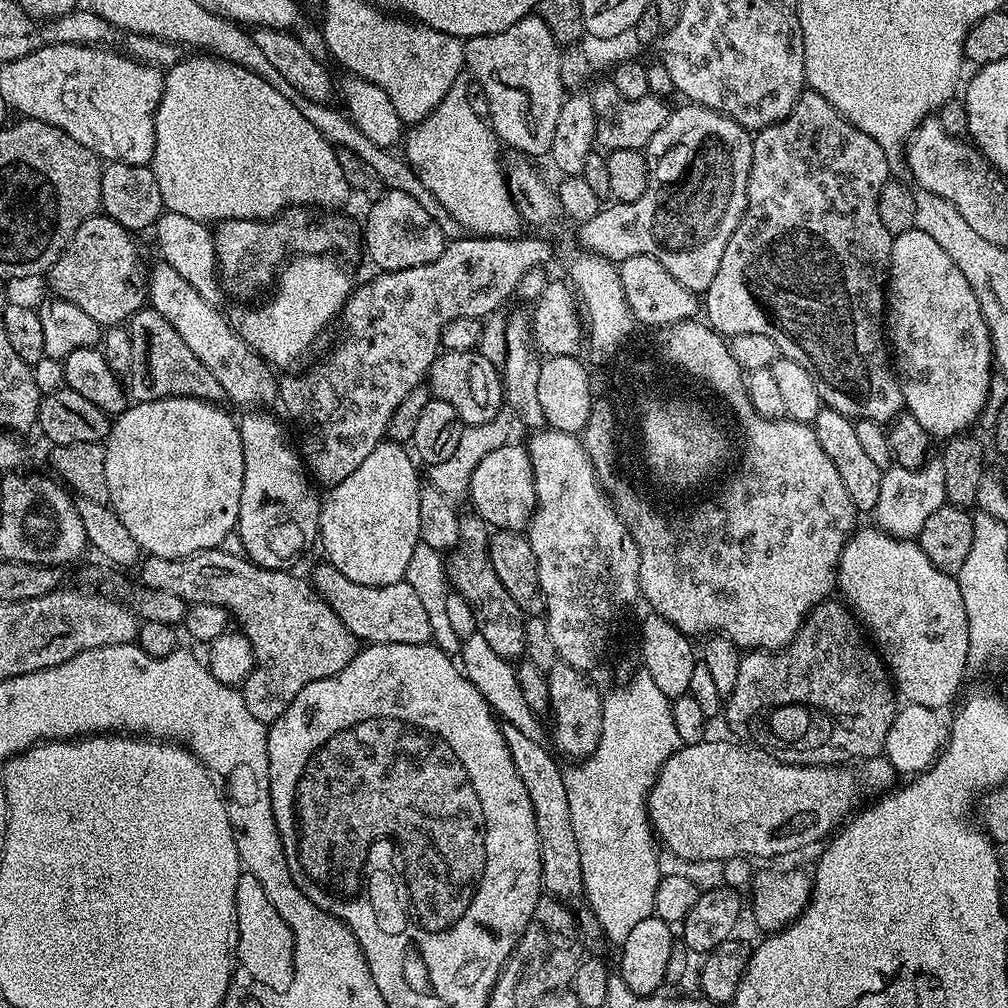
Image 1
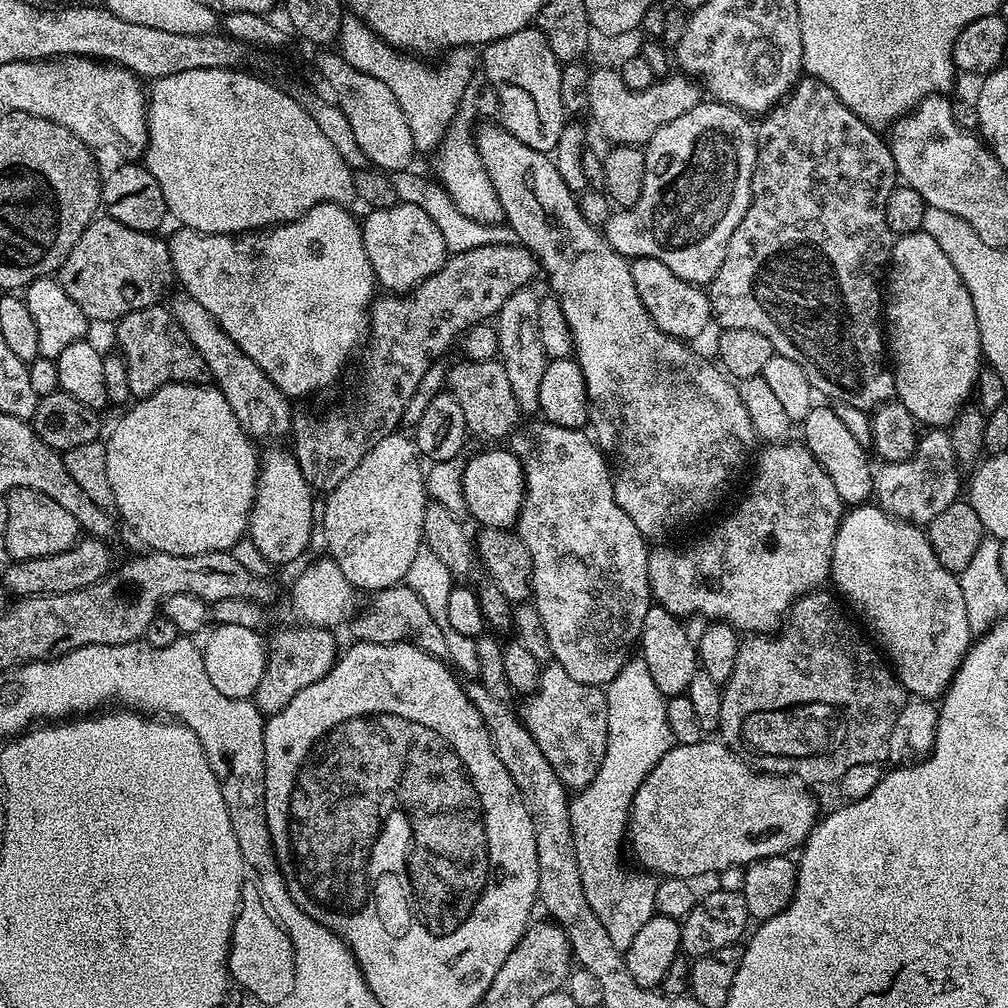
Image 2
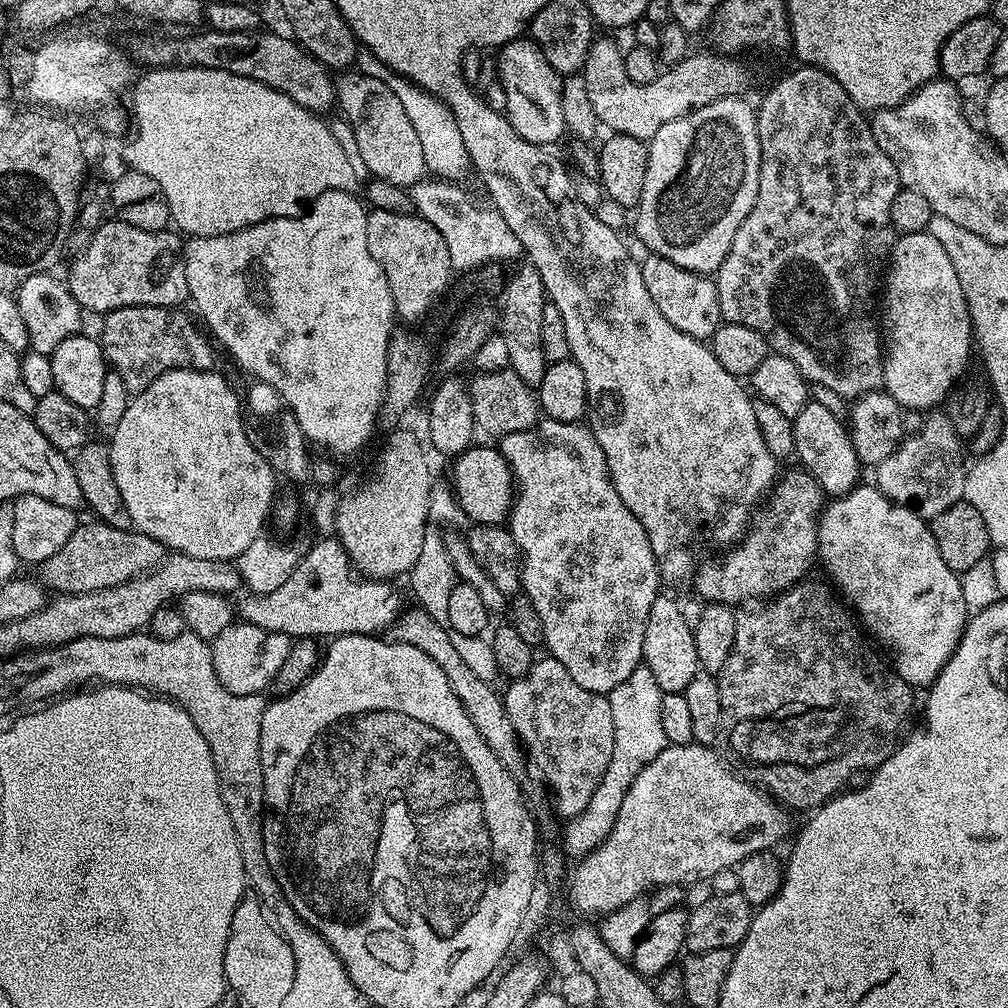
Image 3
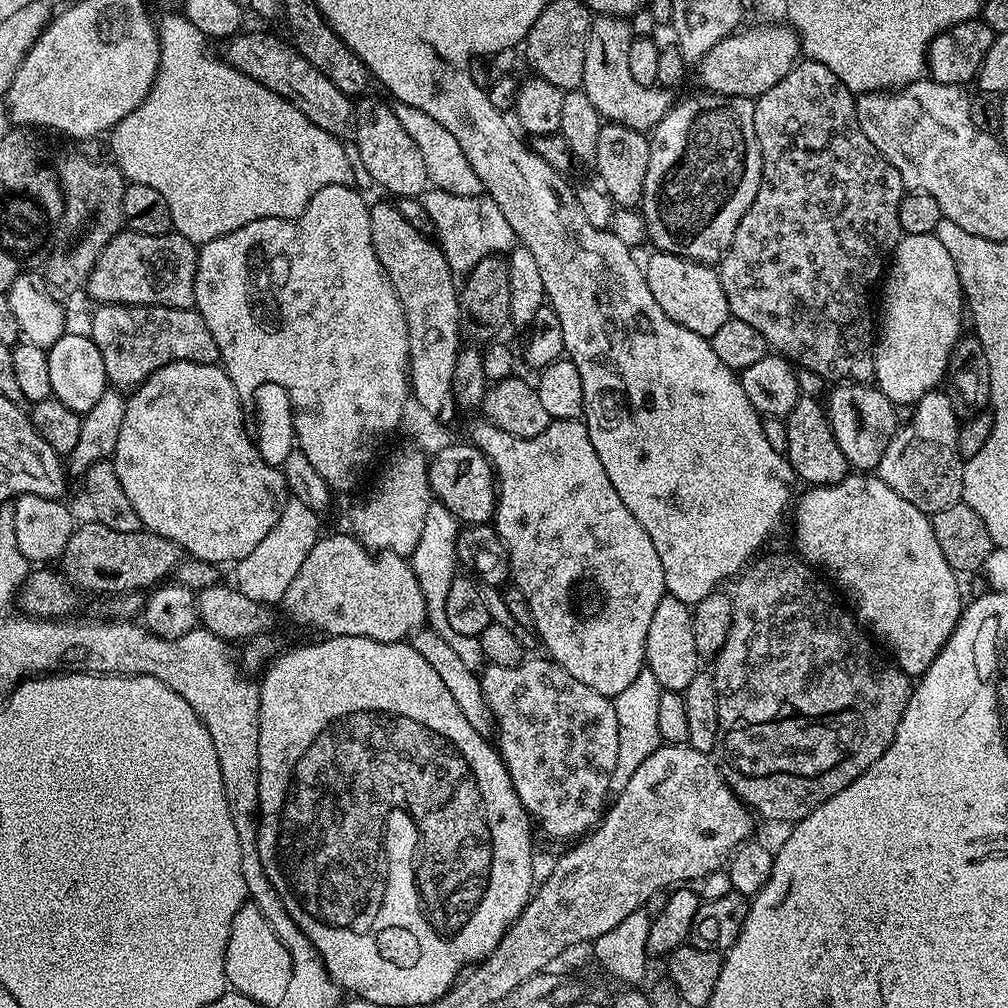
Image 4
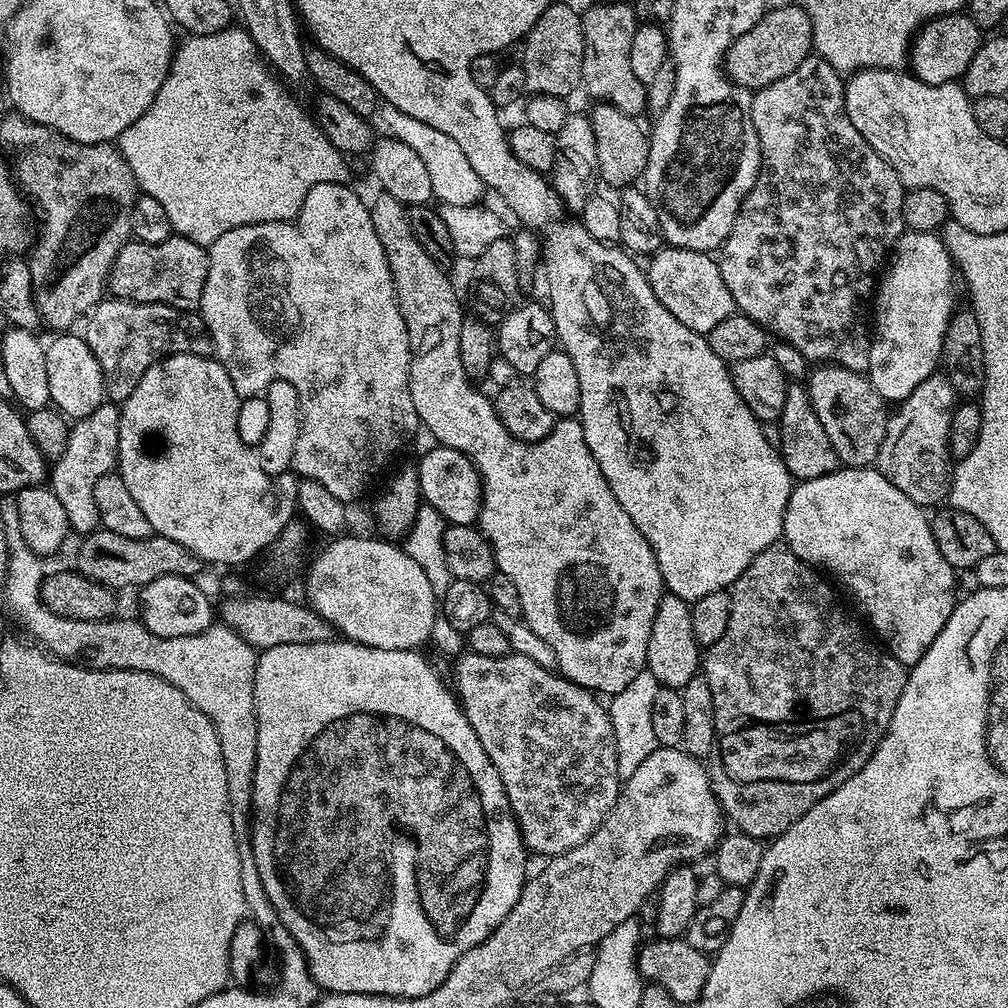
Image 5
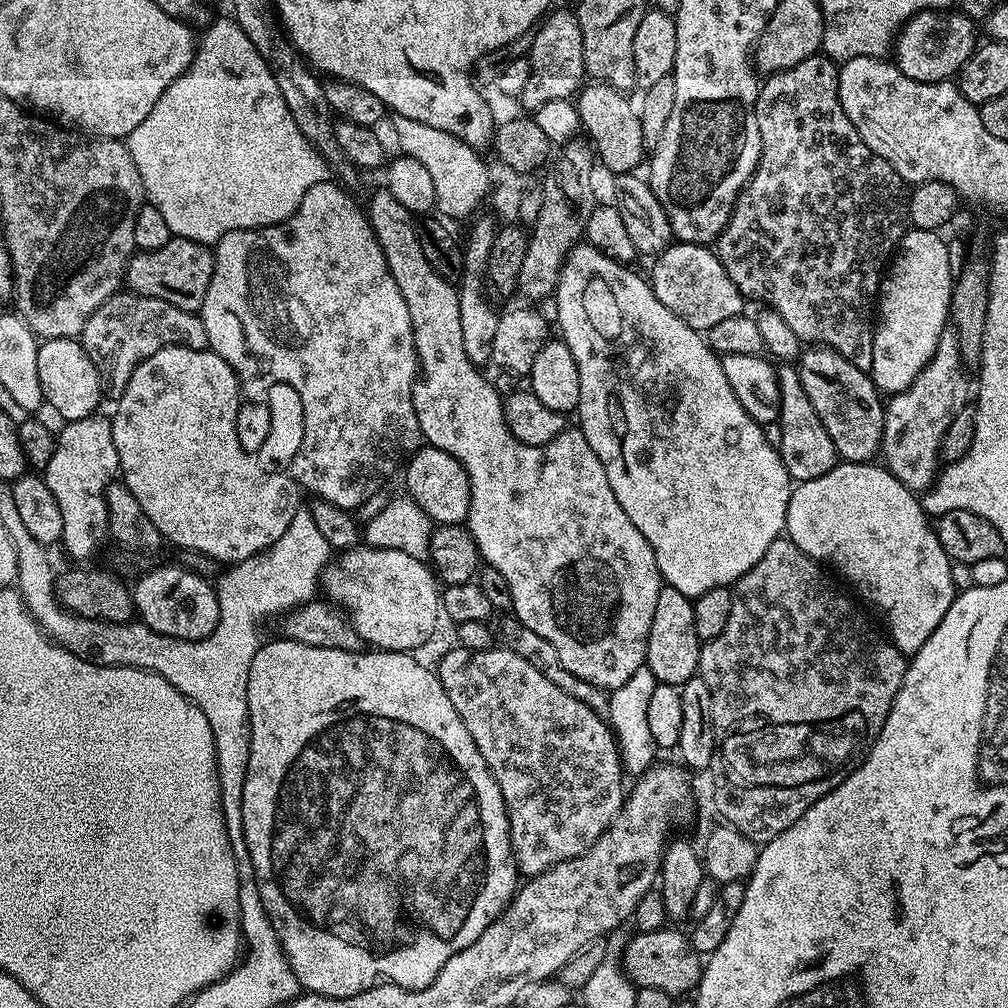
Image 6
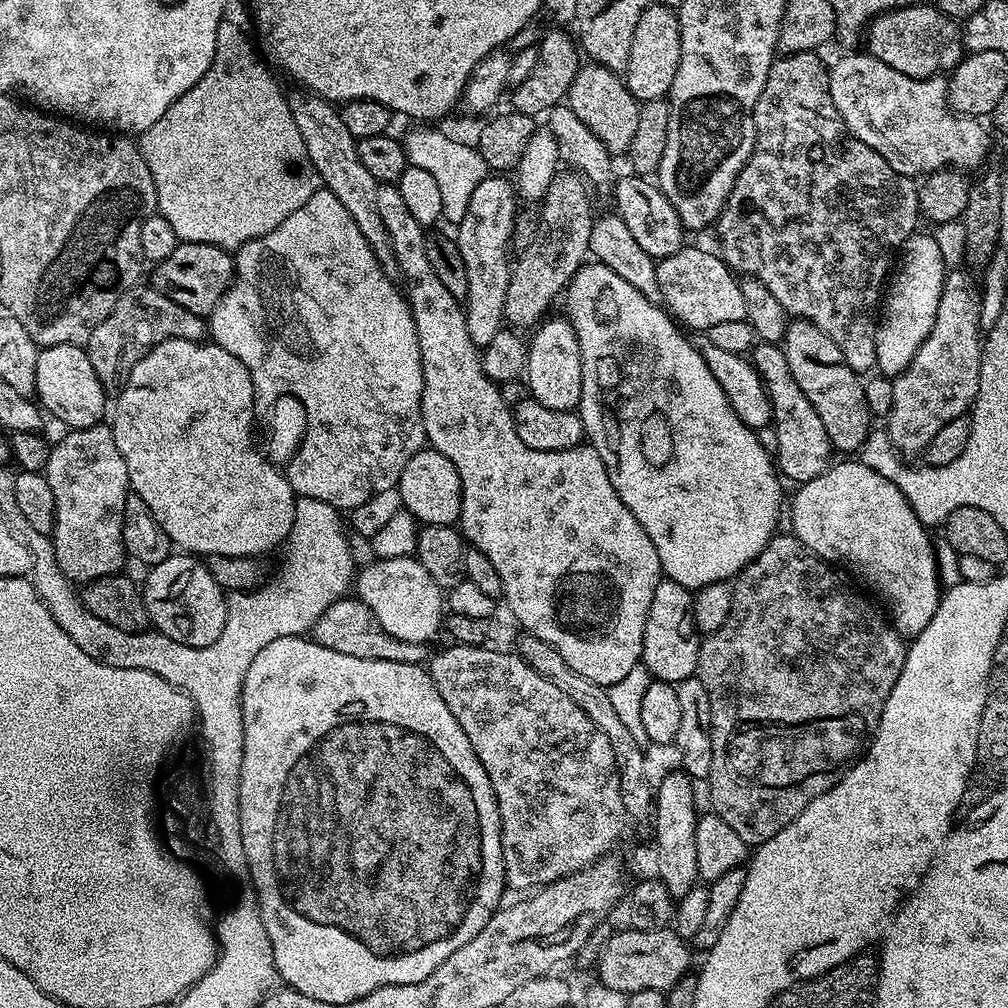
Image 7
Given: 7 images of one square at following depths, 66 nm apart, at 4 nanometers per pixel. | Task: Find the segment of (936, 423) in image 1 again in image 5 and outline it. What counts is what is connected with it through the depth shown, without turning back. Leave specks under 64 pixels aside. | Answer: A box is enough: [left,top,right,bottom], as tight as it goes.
[866,231,954,402]

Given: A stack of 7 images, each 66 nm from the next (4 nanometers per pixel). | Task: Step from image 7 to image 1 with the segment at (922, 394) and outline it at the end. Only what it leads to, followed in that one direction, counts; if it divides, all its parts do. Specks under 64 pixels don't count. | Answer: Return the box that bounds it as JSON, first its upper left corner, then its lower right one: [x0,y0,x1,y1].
[874,459,946,540]

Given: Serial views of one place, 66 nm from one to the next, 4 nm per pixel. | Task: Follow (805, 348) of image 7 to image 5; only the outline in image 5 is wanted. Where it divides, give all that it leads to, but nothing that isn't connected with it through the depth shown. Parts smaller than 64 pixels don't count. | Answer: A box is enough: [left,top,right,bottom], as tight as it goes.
[806,363,890,469]

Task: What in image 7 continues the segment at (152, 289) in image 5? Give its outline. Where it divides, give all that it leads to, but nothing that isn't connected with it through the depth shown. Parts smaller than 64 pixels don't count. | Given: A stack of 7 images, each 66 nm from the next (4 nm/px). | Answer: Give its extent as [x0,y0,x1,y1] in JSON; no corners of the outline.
[151,243,234,317]

